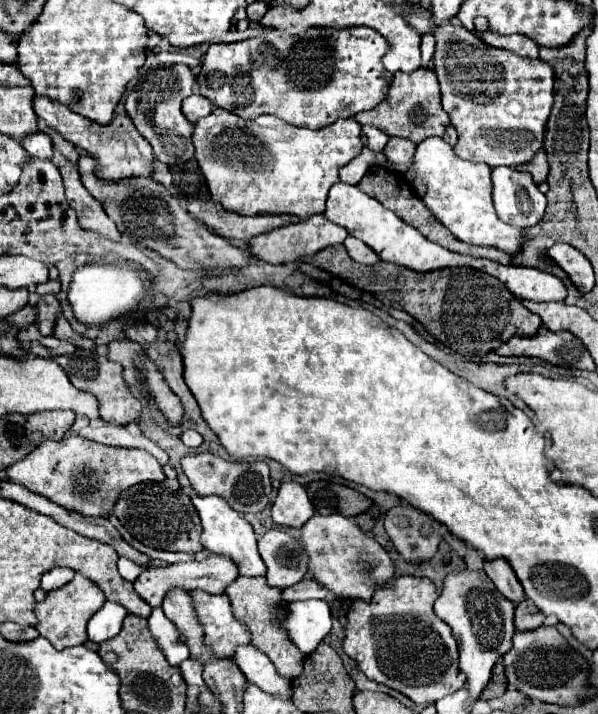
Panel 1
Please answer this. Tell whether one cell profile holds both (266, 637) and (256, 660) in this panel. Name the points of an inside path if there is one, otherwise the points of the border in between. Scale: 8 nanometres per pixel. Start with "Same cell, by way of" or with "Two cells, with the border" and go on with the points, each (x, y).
Two cells, with the border (251, 643), (269, 656), (279, 676), (292, 681)

